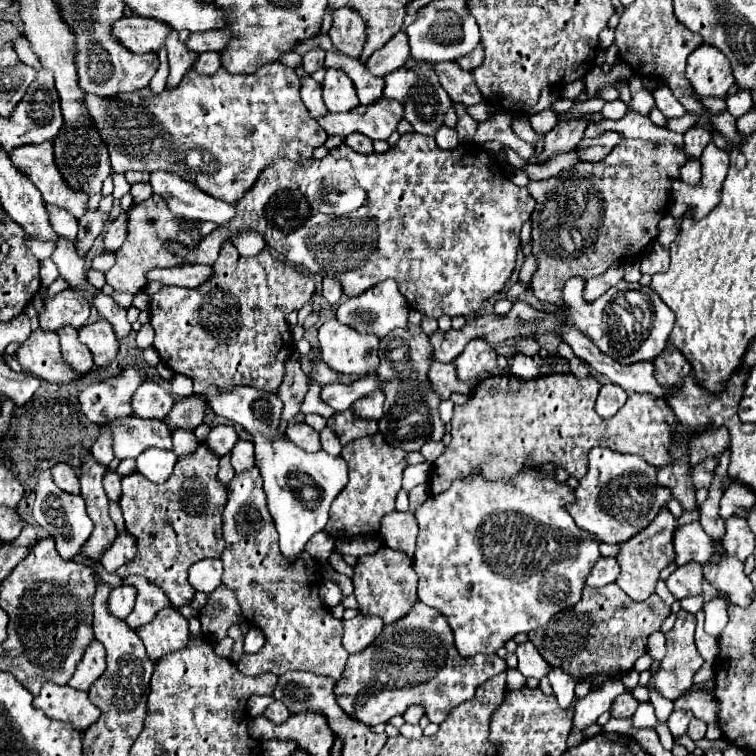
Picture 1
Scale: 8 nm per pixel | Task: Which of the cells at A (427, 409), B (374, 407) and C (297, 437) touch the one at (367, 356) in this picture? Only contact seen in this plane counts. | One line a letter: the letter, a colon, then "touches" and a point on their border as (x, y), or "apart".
A: touches (378, 355)
B: apart
C: apart

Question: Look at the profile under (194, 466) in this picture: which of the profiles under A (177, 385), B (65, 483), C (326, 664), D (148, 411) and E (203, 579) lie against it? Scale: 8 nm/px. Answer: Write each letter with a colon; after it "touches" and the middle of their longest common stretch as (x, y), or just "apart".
A: apart
B: apart
C: touches (221, 522)
D: apart
E: touches (192, 565)

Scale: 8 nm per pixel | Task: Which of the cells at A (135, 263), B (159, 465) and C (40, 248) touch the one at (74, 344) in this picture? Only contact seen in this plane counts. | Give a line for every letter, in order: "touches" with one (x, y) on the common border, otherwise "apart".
A: apart
B: apart
C: apart

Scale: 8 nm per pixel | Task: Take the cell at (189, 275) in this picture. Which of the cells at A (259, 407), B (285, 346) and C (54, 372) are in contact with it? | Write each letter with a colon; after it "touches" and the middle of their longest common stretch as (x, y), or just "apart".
A: apart
B: touches (192, 287)
C: apart

